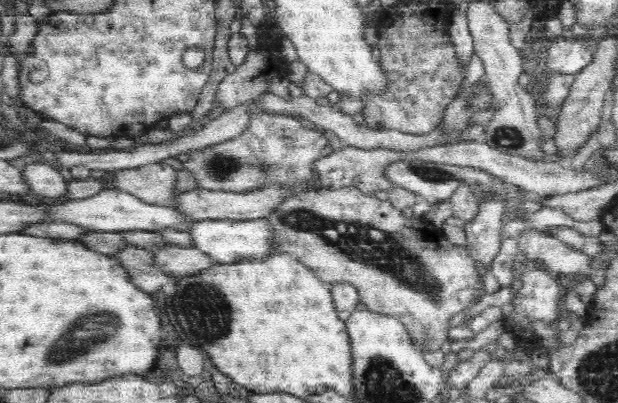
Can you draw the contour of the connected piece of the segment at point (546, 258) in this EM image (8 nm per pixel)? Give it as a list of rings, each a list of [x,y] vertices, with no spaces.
[[[528,228],[516,240],[522,259],[529,258],[555,275],[592,274],[590,256],[570,248],[550,234],[539,234]]]

